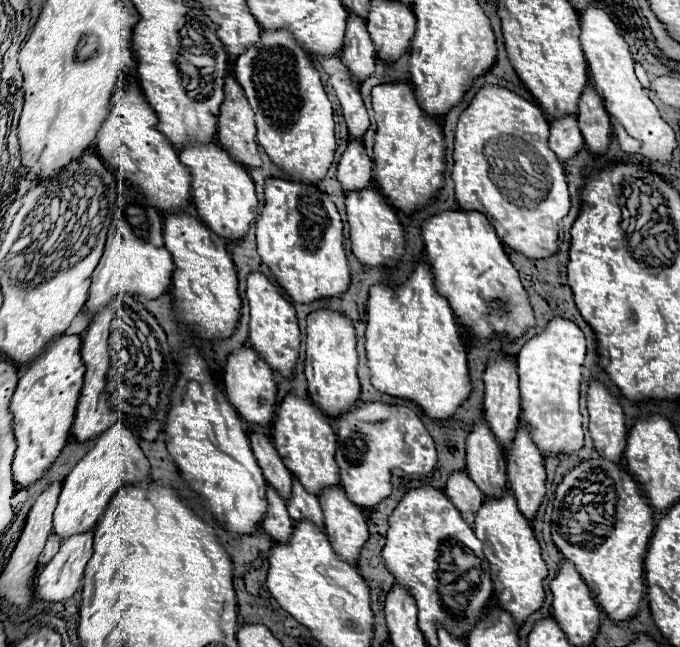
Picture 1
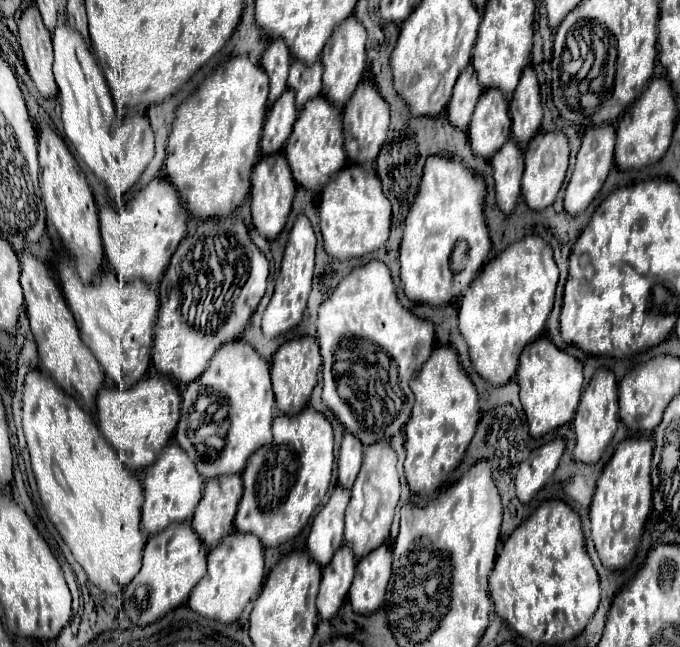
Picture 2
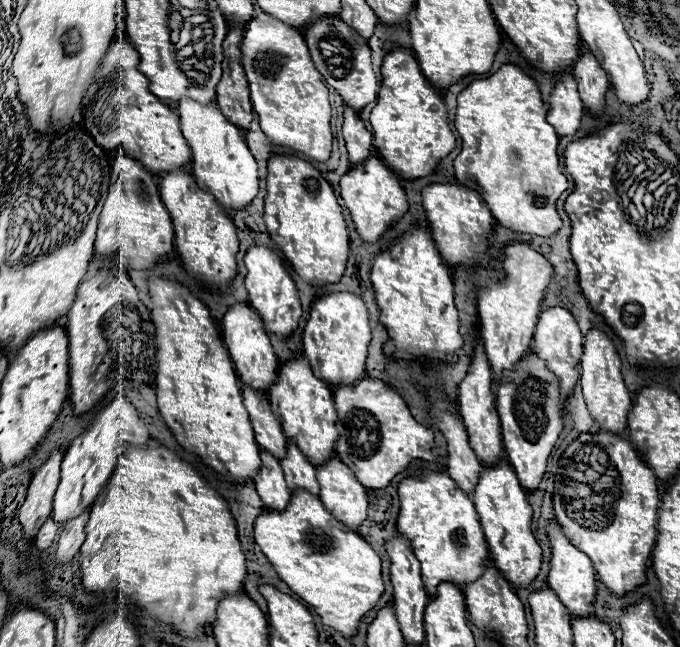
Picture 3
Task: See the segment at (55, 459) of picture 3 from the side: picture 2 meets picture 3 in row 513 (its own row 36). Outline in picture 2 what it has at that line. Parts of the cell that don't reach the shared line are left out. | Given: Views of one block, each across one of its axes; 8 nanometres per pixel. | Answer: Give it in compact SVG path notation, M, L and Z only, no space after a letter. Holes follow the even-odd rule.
M36 4L28 6L18 22L18 40L24 52L24 64L42 96L54 98L58 94L52 72L52 36L40 20Z

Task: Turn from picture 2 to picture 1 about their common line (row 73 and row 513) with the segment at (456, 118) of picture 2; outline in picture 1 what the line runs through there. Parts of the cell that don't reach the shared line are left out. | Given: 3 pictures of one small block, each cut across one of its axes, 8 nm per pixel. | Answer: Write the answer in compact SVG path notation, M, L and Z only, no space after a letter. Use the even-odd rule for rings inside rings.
M452 472L448 476L444 494L462 512L462 518L468 524L474 524L474 516L484 502L484 494L480 488L476 488L476 484L472 484L472 478L466 472Z

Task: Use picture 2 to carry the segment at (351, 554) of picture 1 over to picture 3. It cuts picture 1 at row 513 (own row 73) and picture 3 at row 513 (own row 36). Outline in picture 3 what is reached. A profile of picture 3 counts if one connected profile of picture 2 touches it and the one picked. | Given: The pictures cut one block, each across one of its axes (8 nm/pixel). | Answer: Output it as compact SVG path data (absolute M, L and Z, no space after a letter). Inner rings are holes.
M336 458L318 466L316 476L320 482L320 500L324 502L324 508L356 532L366 520L366 488L356 480L356 476L352 476L352 470Z

